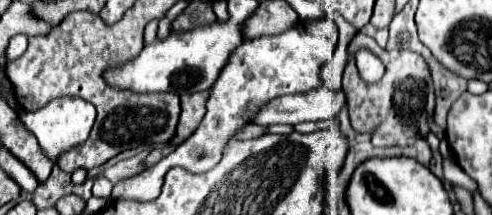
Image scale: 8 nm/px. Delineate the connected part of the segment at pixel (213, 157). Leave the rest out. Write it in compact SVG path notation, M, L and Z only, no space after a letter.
M328 17L318 21L300 21L280 35L258 37L250 43L244 41L234 49L234 55L230 55L230 63L226 63L222 75L216 79L212 95L208 99L208 111L200 127L156 165L116 183L116 199L156 199L160 195L164 175L172 167L182 167L192 173L204 173L212 169L220 161L226 141L234 135L234 131L248 123L250 115L254 115L266 101L278 95L302 93L302 89L318 89L324 85L320 71L322 65L332 57L336 43L338 27Z

